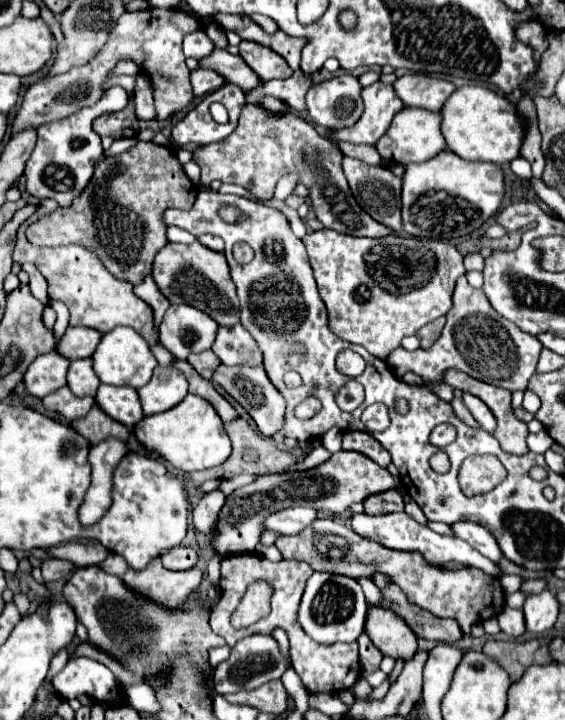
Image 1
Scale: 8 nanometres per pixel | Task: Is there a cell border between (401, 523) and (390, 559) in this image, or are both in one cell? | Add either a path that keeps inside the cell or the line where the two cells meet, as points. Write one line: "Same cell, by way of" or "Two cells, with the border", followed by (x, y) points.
Two cells, with the border (352, 529), (359, 536), (377, 542), (379, 545), (390, 548), (390, 550), (402, 551), (403, 553), (420, 553), (430, 566), (444, 567)

